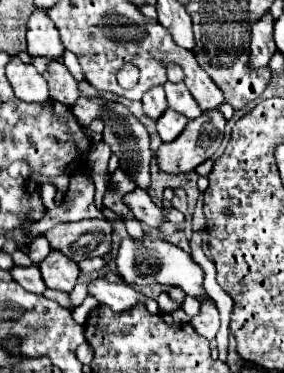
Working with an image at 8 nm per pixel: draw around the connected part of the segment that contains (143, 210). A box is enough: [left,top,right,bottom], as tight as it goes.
[123,189,169,227]

